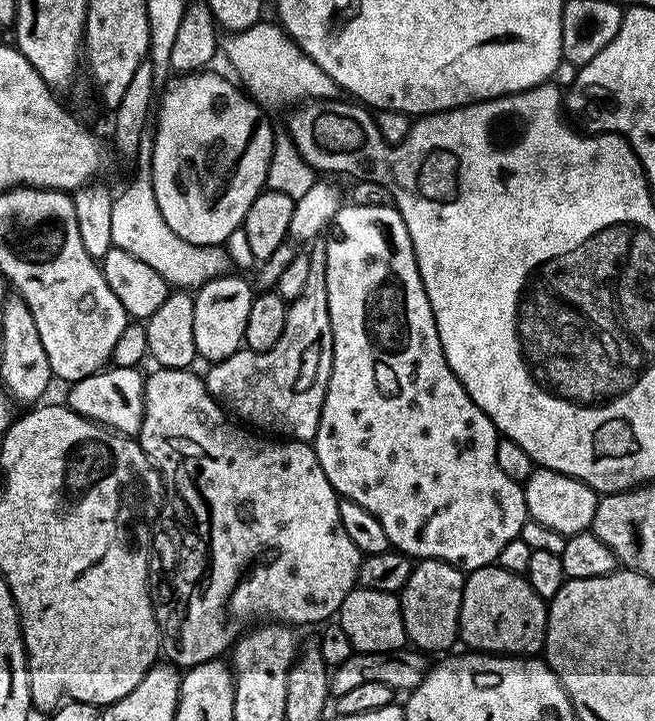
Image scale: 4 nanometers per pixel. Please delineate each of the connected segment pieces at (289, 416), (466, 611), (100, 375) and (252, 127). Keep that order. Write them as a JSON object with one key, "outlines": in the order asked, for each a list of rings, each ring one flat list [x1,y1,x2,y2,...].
{"outlines":[[[309,243,306,254,310,258,310,275,306,278,306,287,302,289,302,294,298,294,298,298,294,298,288,304,282,338,278,338,276,345,265,352,241,350,230,354,230,358,215,361,209,367,212,369,209,370,208,376,206,375,206,383,208,392,221,406,231,410,241,421,249,420,244,422,251,425,253,429,263,430,265,433,289,440,312,442,316,439,318,422,322,414,322,402,332,369,332,331,326,298,326,243]],[[489,566,465,575,459,639,465,640,469,649,485,654,511,654,532,658,543,653,547,629,548,604,533,590,530,582,521,573,511,572,499,566]],[[105,367,81,380,71,381,66,399,66,407,82,414,82,418,111,428,122,436,139,437,142,418,144,417,144,382,145,373,139,367]],[[201,70,181,75,164,93,159,93,158,107,154,112,156,133,150,136,150,167,158,210,162,210,166,226,170,226,178,238,186,238,186,242,194,242,198,246,223,245,223,240,241,231,246,210,250,210,254,198,265,191,274,143,274,131,271,122,264,117,265,109,241,91,231,79,228,81,212,71]]]}

